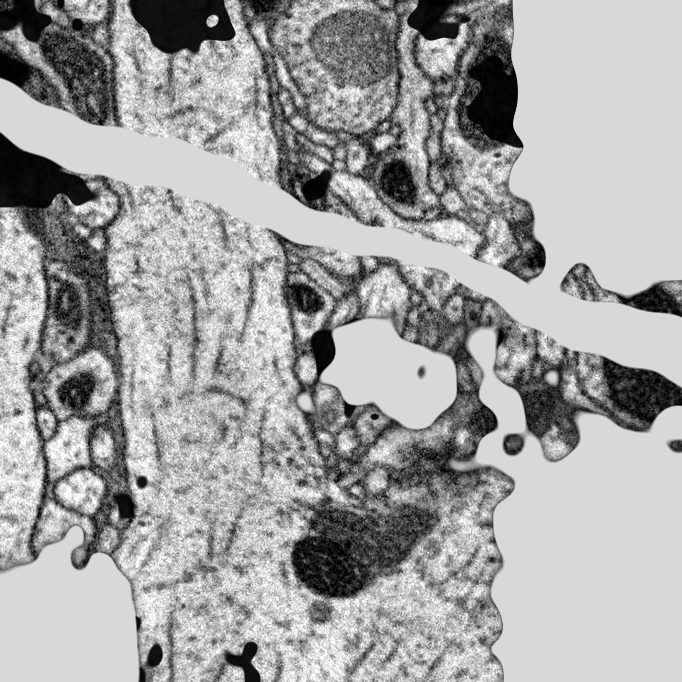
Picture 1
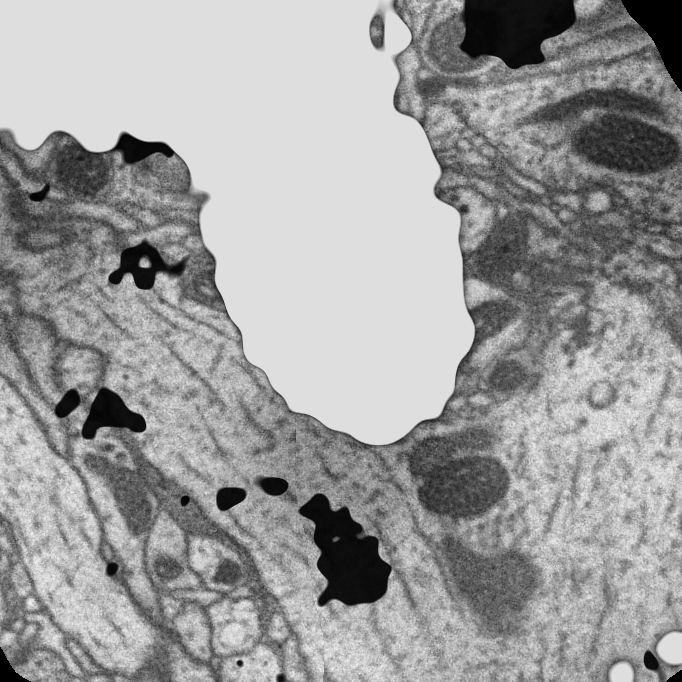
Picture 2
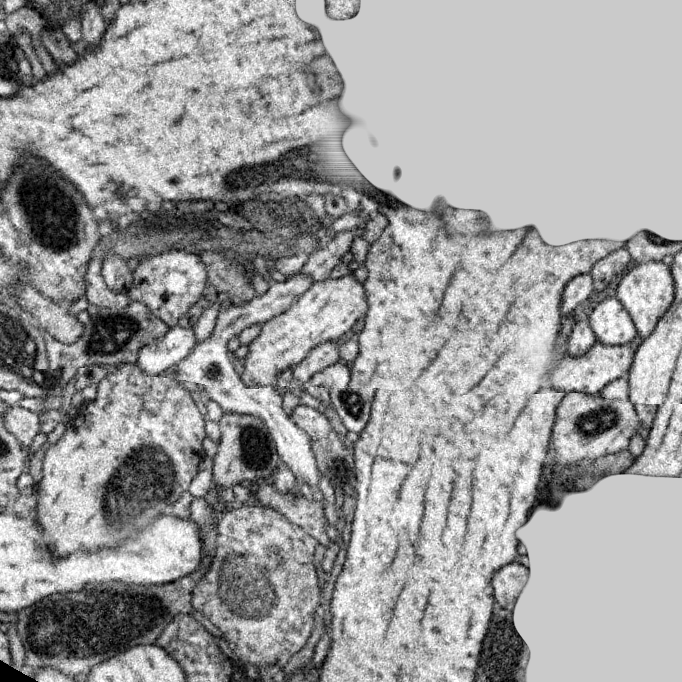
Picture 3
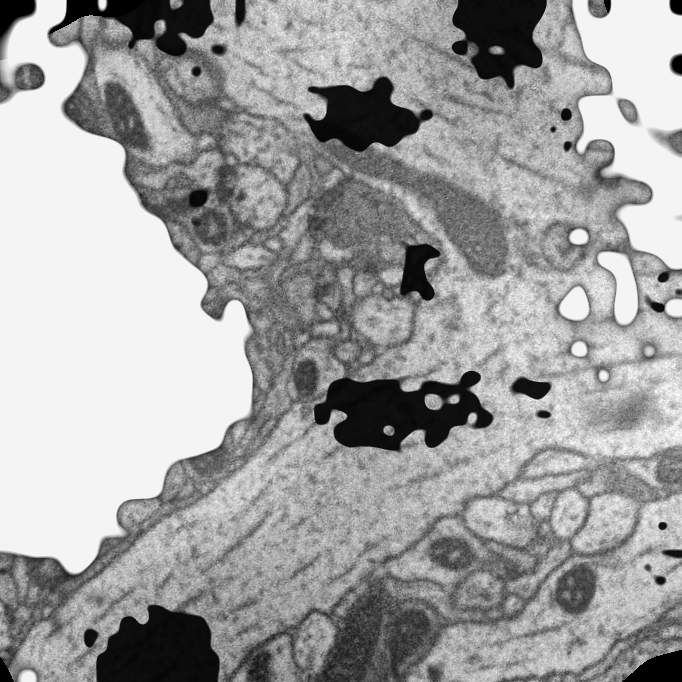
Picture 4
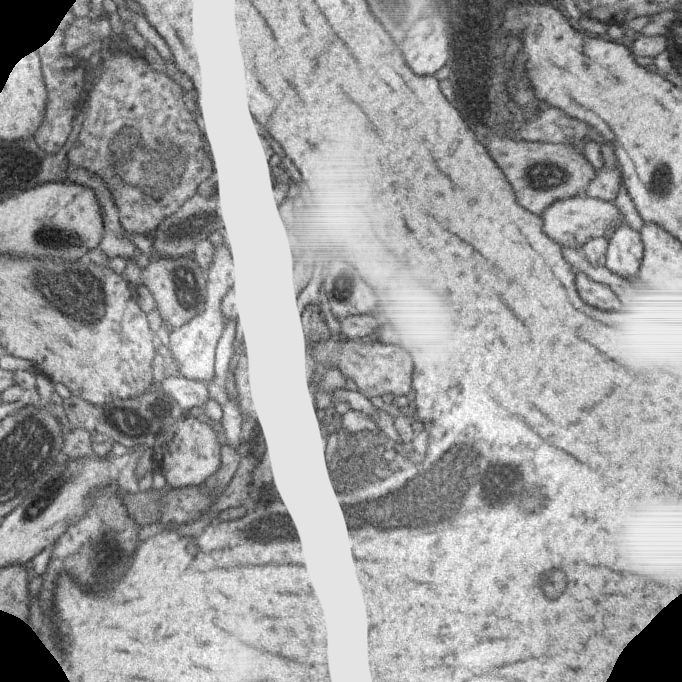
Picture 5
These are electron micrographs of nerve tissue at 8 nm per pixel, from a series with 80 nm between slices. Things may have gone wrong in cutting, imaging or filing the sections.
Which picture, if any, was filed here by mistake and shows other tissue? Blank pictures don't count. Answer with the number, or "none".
none

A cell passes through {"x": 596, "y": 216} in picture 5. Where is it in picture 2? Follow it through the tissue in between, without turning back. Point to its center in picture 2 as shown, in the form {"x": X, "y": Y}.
{"x": 190, "y": 627}

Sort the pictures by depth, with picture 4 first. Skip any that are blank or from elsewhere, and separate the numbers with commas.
4, 5, 3, 1, 2

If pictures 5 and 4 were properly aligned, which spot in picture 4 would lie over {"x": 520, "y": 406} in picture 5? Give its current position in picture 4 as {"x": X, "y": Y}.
{"x": 521, "y": 331}

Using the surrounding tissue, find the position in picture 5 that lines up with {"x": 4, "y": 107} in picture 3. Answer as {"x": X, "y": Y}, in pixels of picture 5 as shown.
{"x": 99, "y": 675}

